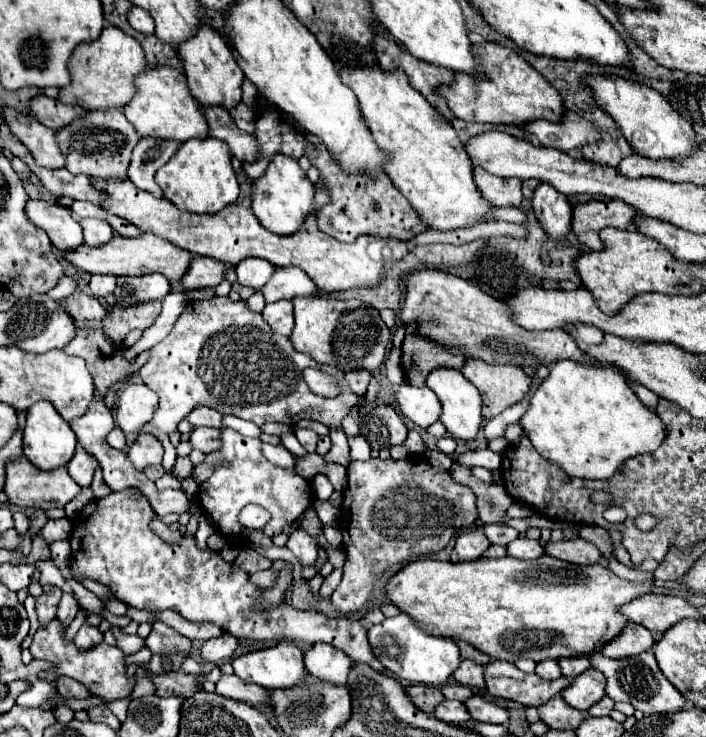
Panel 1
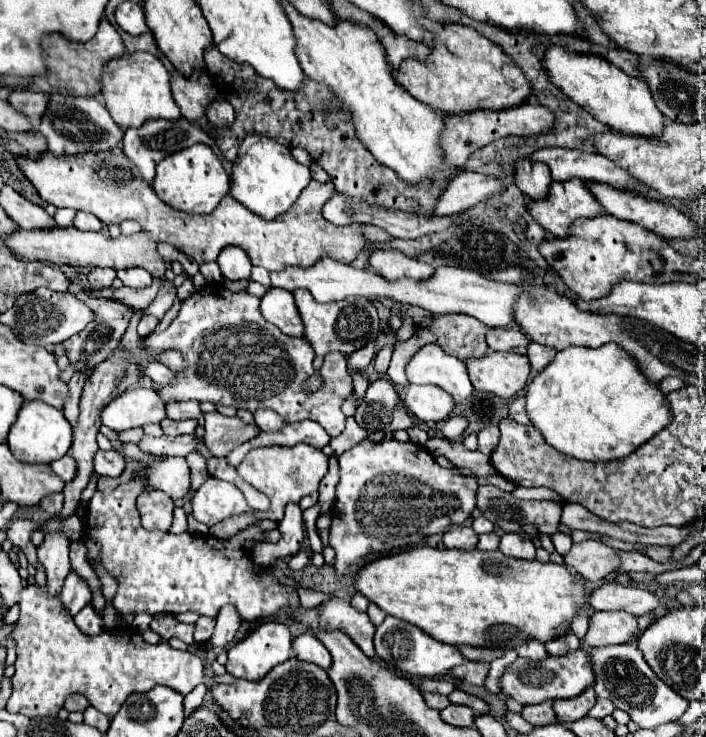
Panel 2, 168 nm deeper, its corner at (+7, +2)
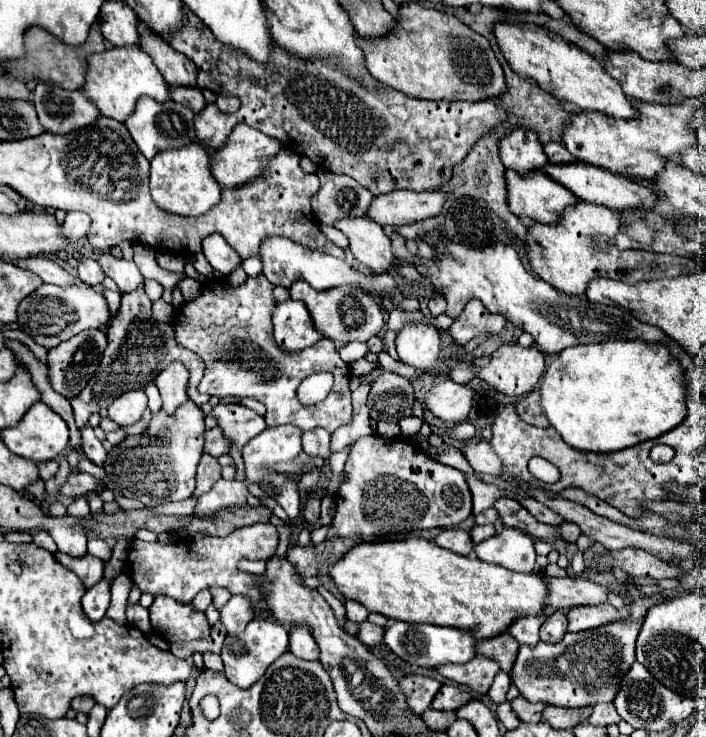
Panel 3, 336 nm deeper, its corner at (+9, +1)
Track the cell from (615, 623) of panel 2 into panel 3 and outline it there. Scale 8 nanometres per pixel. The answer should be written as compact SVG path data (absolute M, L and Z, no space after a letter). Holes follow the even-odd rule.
M610 603L572 607L566 617L568 617L568 631L596 629L596 627L606 625L606 623L610 623L610 621L622 619L620 611L618 611L616 607L612 607Z

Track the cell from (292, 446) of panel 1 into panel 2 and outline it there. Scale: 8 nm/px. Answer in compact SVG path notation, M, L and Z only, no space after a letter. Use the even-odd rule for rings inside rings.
M256 410L254 420L262 432L278 432L286 426L286 422L282 422L282 418L272 410Z

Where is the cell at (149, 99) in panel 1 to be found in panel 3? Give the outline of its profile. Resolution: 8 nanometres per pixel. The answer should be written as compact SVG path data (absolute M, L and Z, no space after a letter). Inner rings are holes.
M138 45L112 47L102 53L90 55L86 61L88 61L88 73L82 91L106 117L112 117L116 121L126 121L136 105L136 99L142 95L148 95L156 101L166 101L170 97L168 85L160 75L158 67L152 63L152 57L144 53Z

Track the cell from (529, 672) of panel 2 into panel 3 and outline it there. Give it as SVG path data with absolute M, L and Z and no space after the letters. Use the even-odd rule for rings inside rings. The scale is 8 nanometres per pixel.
M628 617L616 623L606 623L596 631L566 633L560 643L540 641L536 647L522 645L512 669L512 681L528 701L560 707L586 707L602 701L612 703L624 671L628 671L636 659L636 627L636 619Z

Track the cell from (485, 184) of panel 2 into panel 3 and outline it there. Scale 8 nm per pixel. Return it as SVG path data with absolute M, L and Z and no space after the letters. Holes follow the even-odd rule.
M392 191L374 197L366 217L374 223L380 223L382 227L408 225L438 215L442 211L444 201L446 195L438 191Z

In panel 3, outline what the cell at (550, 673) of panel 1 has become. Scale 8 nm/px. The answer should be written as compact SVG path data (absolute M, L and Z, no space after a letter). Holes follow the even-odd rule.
M524 615L524 619L516 619L516 623L512 623L512 629L508 631L522 645L536 645L540 641L538 629L544 621L546 621L546 615Z

